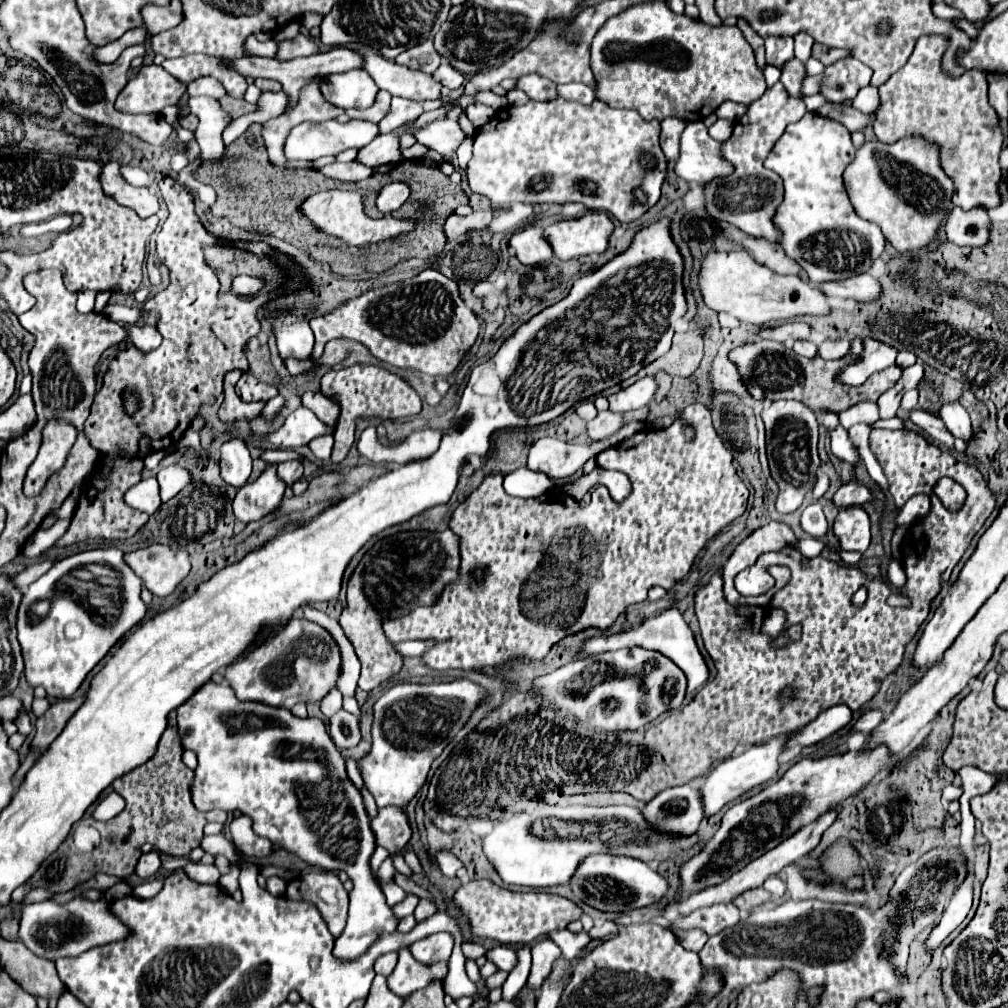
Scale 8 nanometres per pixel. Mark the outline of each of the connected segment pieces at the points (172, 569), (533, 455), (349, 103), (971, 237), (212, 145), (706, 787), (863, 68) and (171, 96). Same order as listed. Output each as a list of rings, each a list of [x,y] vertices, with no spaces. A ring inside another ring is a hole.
[[[152,544],[124,554],[124,562],[142,578],[144,588],[154,596],[172,594],[190,572],[188,554],[166,544]]]
[[[628,422],[624,424],[614,436],[608,436],[606,440],[594,442],[594,446],[578,446],[570,442],[562,442],[556,438],[538,438],[530,446],[528,454],[528,468],[534,472],[542,472],[552,480],[562,480],[574,476],[590,458],[600,454],[606,448],[614,448],[622,444],[622,440],[628,440],[632,434],[640,432],[644,426],[640,422]]]
[[[350,70],[322,78],[320,90],[326,100],[340,108],[370,108],[378,94],[378,86],[366,70]]]
[[[952,208],[942,224],[942,230],[946,232],[946,238],[958,246],[984,246],[988,242],[988,216],[984,208],[972,208],[964,212],[962,208]]]
[[[198,96],[198,98],[188,100],[188,108],[200,120],[200,124],[196,128],[196,140],[202,150],[202,162],[218,160],[224,154],[222,132],[228,124],[226,114],[220,112],[220,108],[222,108],[220,102],[214,98],[208,98],[208,96]]]
[[[776,736],[772,738],[768,744],[760,744],[760,746],[752,746],[746,752],[742,752],[740,756],[732,756],[722,760],[718,766],[714,766],[706,780],[700,784],[700,796],[702,796],[702,808],[704,808],[704,816],[712,816],[716,814],[724,804],[740,798],[744,792],[752,790],[754,786],[760,786],[768,780],[772,780],[778,772],[778,756],[782,754],[786,744],[786,736]]]
[[[840,58],[834,64],[828,64],[822,72],[820,94],[828,102],[842,104],[852,100],[860,88],[868,86],[872,72],[866,64],[856,58]]]
[[[142,66],[140,72],[130,80],[130,84],[118,96],[116,110],[126,112],[126,114],[158,114],[166,106],[176,104],[184,92],[186,92],[186,86],[180,84],[178,80],[174,80],[160,66]]]

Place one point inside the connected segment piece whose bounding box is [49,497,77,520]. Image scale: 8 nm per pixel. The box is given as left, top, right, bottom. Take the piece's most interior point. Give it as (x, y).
(67, 509)

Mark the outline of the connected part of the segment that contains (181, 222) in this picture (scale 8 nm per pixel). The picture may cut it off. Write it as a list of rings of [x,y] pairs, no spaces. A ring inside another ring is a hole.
[[[164,176],[158,186],[170,210],[168,220],[156,236],[158,258],[170,271],[170,283],[160,294],[146,300],[145,309],[160,312],[158,332],[162,334],[162,344],[152,352],[140,352],[133,345],[127,346],[114,356],[104,374],[104,384],[96,392],[92,412],[84,424],[84,430],[90,444],[94,444],[94,448],[108,458],[116,456],[116,452],[120,450],[130,454],[138,452],[138,442],[142,438],[148,438],[152,446],[174,446],[174,442],[180,440],[188,430],[192,416],[200,412],[200,406],[216,402],[222,392],[224,374],[236,368],[238,362],[246,362],[248,368],[244,344],[260,332],[256,306],[260,310],[270,300],[270,294],[259,292],[265,280],[246,275],[235,277],[232,286],[234,294],[252,296],[250,300],[244,300],[242,304],[234,294],[220,296],[218,276],[206,262],[202,248],[202,240],[216,238],[208,236],[204,226],[198,222],[198,216],[194,214],[192,192],[170,176]],[[200,344],[206,350],[202,350]],[[238,348],[240,352],[234,352]],[[202,358],[206,358],[208,362],[204,362]],[[124,386],[136,386],[140,388],[140,394],[152,392],[150,396],[142,398],[142,408],[134,416],[126,416],[122,410],[120,394]]]

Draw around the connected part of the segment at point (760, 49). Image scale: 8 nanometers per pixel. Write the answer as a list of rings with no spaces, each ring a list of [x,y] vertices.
[[[738,18],[738,28],[742,30],[742,34],[744,34],[744,38],[750,42],[750,46],[754,48],[754,52],[756,52],[756,64],[758,64],[758,68],[760,70],[764,70],[764,66],[766,66],[766,60],[764,60],[764,40],[750,28],[750,24],[746,22],[746,20],[742,20],[742,18]]]

